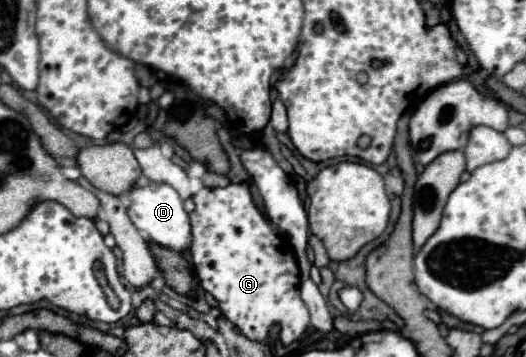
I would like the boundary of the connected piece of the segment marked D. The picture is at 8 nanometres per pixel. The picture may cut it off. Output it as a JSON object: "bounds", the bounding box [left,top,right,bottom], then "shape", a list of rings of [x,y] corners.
{"bounds":[128,181,192,253],"shape":[[[140,181],[132,191],[130,199],[134,201],[132,207],[128,207],[128,215],[132,223],[156,245],[172,249],[176,253],[184,253],[192,243],[190,233],[190,217],[184,209],[184,201],[170,185],[158,185],[152,181]]]}

